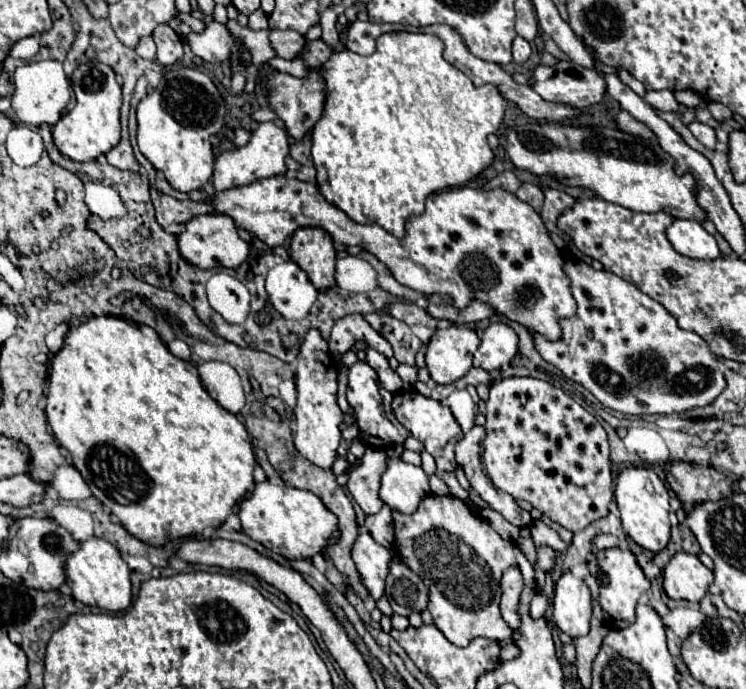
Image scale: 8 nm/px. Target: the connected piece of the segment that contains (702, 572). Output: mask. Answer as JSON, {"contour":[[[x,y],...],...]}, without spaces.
{"contour":[[[676,552],[664,568],[664,592],[674,600],[700,602],[712,580],[712,570],[686,552]]]}

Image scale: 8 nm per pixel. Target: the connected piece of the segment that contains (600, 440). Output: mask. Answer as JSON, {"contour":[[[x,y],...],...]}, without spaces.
{"contour":[[[504,378],[490,386],[486,400],[486,438],[484,438],[484,468],[502,492],[530,502],[536,510],[546,514],[552,522],[570,532],[580,532],[594,520],[608,514],[608,506],[614,500],[612,490],[612,462],[610,446],[600,422],[586,412],[576,400],[572,400],[562,388],[538,380],[538,378]]]}

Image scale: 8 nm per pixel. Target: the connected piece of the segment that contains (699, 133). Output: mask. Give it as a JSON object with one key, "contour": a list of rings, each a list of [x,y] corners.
{"contour":[[[690,122],[688,128],[706,148],[714,148],[716,146],[716,136],[714,136],[714,130],[710,126],[700,124],[700,122]]]}

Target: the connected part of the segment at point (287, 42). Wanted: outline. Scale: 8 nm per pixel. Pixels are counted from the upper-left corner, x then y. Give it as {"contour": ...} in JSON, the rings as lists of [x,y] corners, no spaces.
{"contour":[[[290,28],[288,30],[272,30],[270,32],[270,44],[278,52],[278,56],[284,58],[284,60],[296,58],[300,54],[304,42],[306,42],[306,38],[300,32],[290,30]]]}

